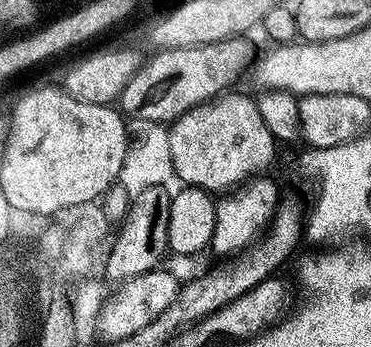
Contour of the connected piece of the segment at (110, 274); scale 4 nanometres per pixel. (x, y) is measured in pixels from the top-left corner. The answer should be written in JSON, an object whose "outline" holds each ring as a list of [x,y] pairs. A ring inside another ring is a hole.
{"outline":[[[154,184],[137,192],[131,199],[132,206],[124,217],[124,226],[116,237],[116,242],[111,242],[107,250],[107,261],[105,263],[104,276],[108,281],[127,282],[161,268],[160,260],[164,253],[169,252],[168,228],[170,227],[170,203],[172,193],[164,190],[163,184]]]}

